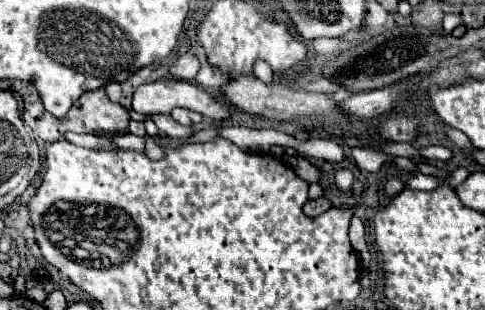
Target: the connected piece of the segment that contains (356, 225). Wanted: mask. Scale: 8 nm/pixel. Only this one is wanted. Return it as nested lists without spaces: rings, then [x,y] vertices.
[[[352,216],[352,220],[350,220],[350,240],[352,240],[352,246],[362,260],[362,266],[368,266],[370,264],[370,252],[368,252],[366,242],[364,242],[364,224],[358,216]]]

